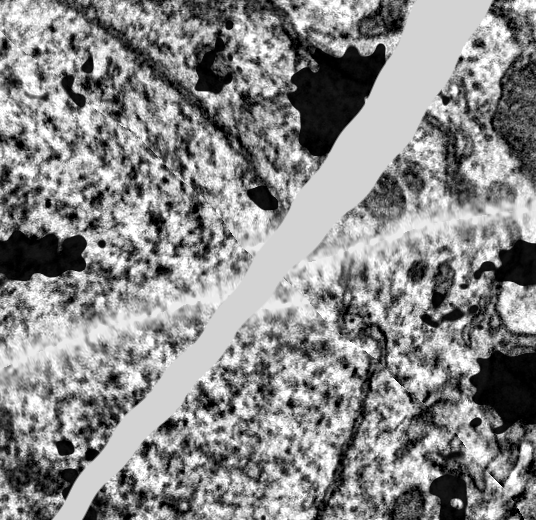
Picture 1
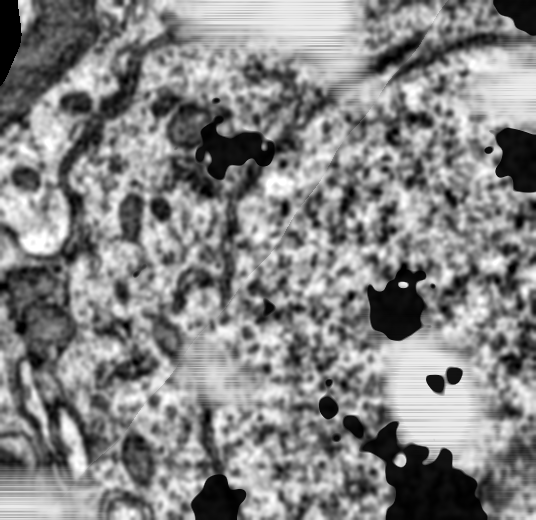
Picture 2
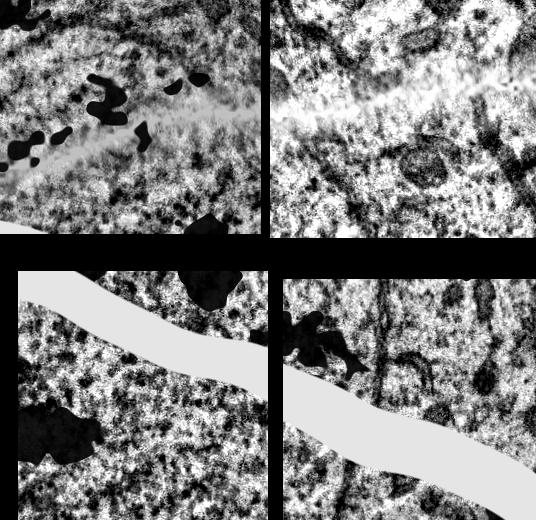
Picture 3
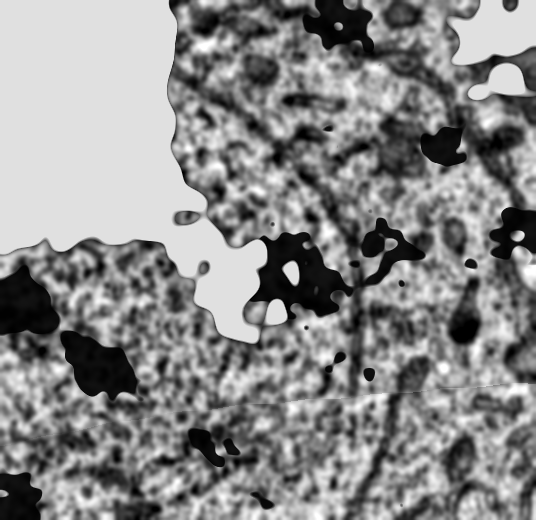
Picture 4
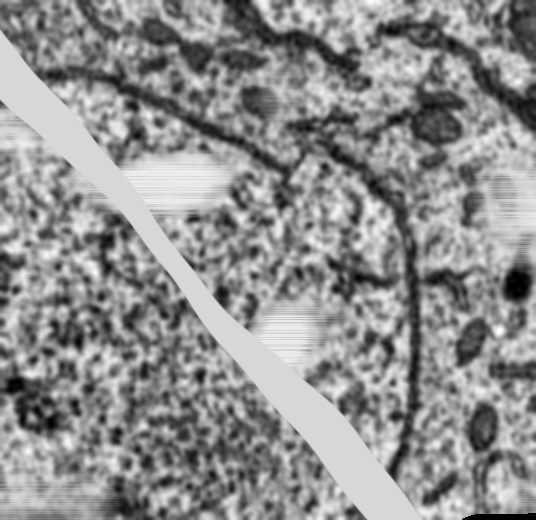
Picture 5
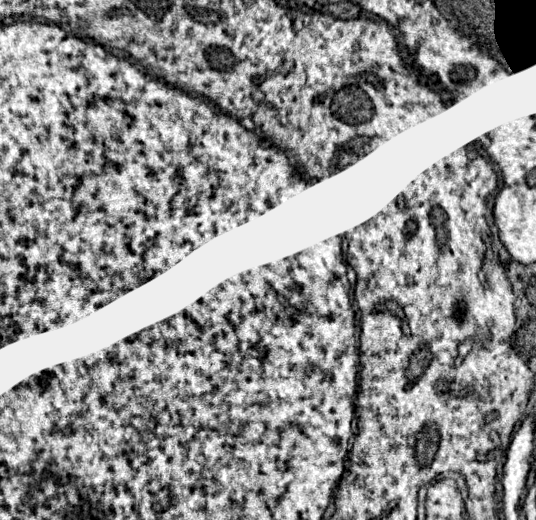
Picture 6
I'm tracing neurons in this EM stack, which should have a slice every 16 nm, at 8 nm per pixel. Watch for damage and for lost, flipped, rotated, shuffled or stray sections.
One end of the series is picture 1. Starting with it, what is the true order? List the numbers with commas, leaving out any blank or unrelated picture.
1, 2, 6, 3, 5, 4

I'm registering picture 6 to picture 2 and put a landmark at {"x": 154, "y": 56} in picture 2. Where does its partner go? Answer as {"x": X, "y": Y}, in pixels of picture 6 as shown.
{"x": 379, "y": 30}

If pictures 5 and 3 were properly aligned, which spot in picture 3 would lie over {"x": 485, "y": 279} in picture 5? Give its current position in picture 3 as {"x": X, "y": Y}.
{"x": 453, "y": 370}

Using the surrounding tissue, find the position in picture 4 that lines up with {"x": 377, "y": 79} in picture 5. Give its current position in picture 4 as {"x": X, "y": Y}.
{"x": 352, "y": 103}

